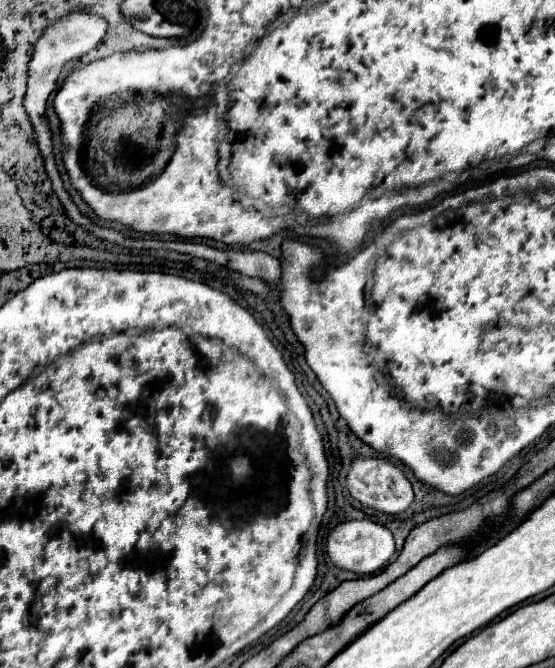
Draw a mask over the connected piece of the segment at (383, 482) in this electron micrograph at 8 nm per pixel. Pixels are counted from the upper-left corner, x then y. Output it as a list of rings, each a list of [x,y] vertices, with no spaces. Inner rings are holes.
[[[356,456],[352,460],[350,470],[346,474],[346,488],[354,500],[358,500],[364,506],[370,506],[378,512],[384,512],[384,514],[402,514],[414,500],[412,484],[404,476],[404,472],[390,460],[374,458],[374,456]]]

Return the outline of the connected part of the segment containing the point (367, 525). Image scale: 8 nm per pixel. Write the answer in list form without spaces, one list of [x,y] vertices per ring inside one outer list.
[[[368,518],[344,520],[338,526],[334,526],[334,530],[328,534],[326,554],[332,560],[332,564],[342,570],[350,570],[354,574],[372,574],[388,564],[390,556],[394,554],[394,538],[386,526]]]

